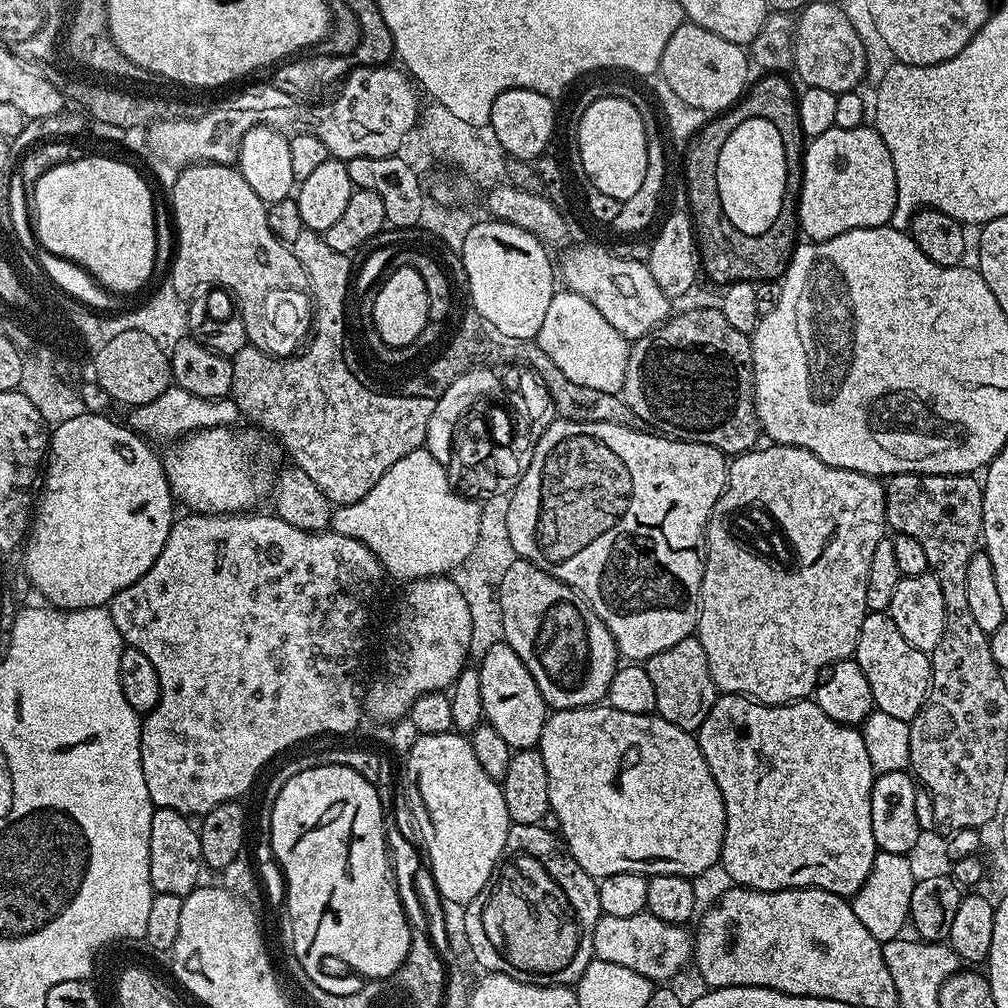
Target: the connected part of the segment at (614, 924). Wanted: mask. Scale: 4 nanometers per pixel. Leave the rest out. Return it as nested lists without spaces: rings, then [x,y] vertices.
[[[647,910],[630,914],[630,918],[601,915],[592,931],[592,954],[597,960],[626,966],[626,970],[634,970],[634,974],[642,974],[650,981],[668,982],[687,964],[689,967],[694,956],[694,940],[685,925],[662,922],[662,918]]]

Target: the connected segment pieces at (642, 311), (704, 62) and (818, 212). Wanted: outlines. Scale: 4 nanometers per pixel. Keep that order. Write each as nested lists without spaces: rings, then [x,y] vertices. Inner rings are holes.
[[[574,244],[563,253],[565,256],[558,260],[558,272],[562,277],[563,287],[574,294],[582,294],[582,298],[586,298],[586,302],[590,302],[590,306],[594,306],[594,310],[598,310],[598,314],[602,314],[602,318],[606,318],[606,322],[610,322],[610,326],[614,326],[614,330],[618,330],[618,334],[622,334],[625,340],[631,342],[642,338],[669,319],[673,311],[673,301],[662,290],[662,286],[654,282],[654,274],[650,274],[647,264],[629,259],[624,254],[615,256],[596,244]]]
[[[685,22],[670,36],[670,42],[666,44],[666,50],[660,59],[658,72],[663,82],[669,85],[686,105],[697,107],[705,114],[719,114],[725,108],[731,108],[744,95],[750,84],[748,68],[750,69],[750,56],[741,45],[728,42],[718,34],[703,29],[702,26]]]
[[[865,126],[854,130],[831,128],[826,134],[811,137],[804,149],[804,180],[798,186],[800,206],[798,228],[809,241],[829,240],[838,234],[846,234],[859,228],[882,228],[891,221],[896,209],[896,179],[894,162],[890,162],[890,150],[876,133],[875,127]]]

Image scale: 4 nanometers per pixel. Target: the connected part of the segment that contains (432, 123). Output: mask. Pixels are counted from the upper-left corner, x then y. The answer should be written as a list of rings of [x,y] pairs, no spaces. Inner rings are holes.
[[[435,102],[423,109],[415,126],[402,138],[402,145],[395,155],[410,170],[421,176],[427,173],[426,170],[434,159],[452,162],[463,177],[480,186],[486,186],[485,188],[497,187],[506,182],[507,155],[492,126],[471,126],[470,122],[460,121],[450,110]]]

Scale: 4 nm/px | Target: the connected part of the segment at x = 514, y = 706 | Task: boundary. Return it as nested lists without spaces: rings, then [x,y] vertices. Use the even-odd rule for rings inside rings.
[[[500,643],[479,657],[478,667],[482,678],[484,720],[502,734],[513,750],[537,747],[550,709],[538,690],[538,682],[534,682],[534,674],[526,670],[526,662],[522,662],[508,644]]]

